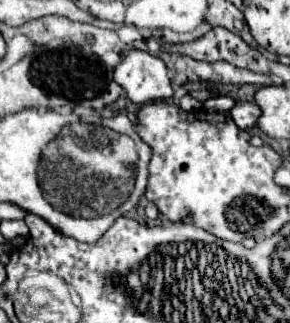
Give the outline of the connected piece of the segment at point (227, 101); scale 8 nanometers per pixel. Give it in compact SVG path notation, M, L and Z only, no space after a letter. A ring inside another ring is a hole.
M216 97L216 99L208 99L204 101L204 107L208 111L230 111L236 105L236 101L232 97Z

